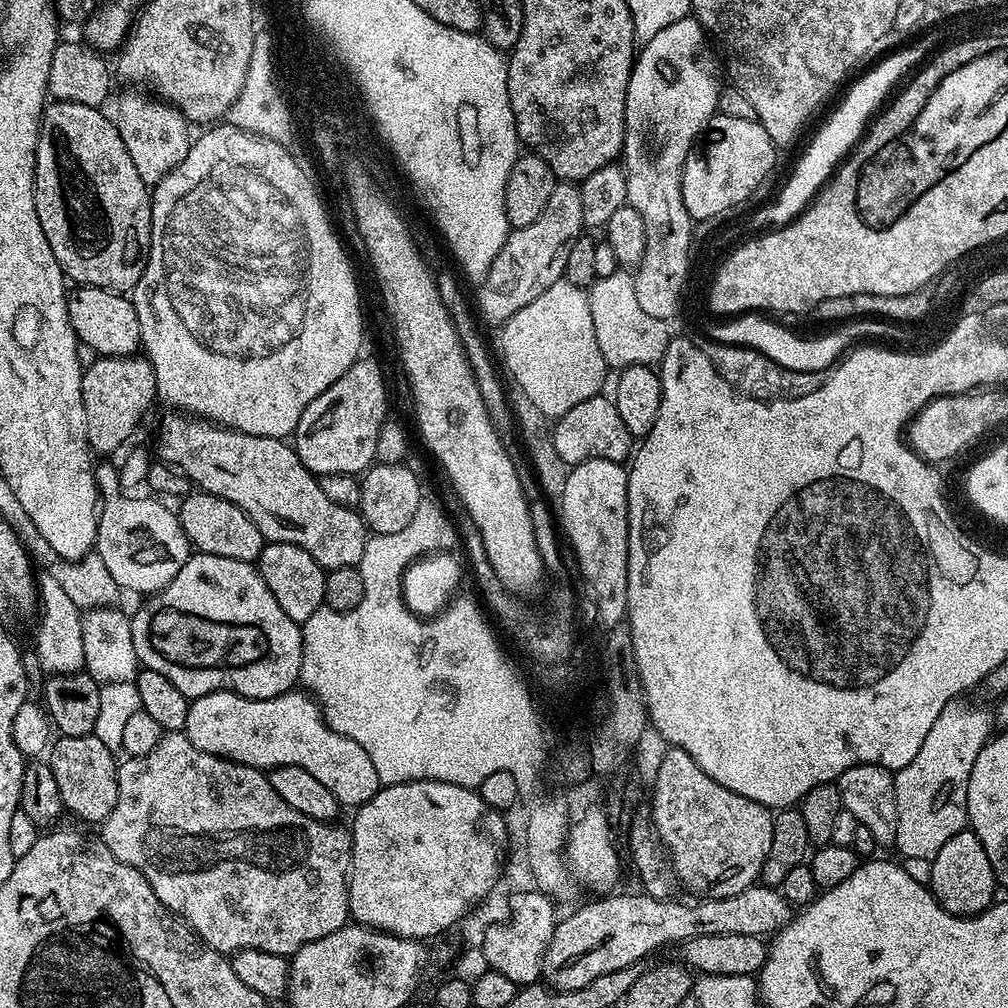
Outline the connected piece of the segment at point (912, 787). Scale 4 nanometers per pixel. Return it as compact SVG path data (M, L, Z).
M951 700L938 722L930 726L930 734L926 734L922 750L914 754L914 762L895 773L898 822L894 848L908 860L930 862L954 834L968 828L966 790L970 770L974 770L974 758L993 735L994 716L982 705L966 701Z

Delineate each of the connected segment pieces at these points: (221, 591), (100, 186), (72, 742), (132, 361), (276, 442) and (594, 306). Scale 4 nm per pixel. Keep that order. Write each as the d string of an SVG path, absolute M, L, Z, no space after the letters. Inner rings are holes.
M196 552L167 586L145 600L148 601L130 616L136 659L144 668L158 670L162 678L170 678L184 696L237 692L239 696L261 700L281 696L297 687L304 649L301 625L295 624L278 606L255 563Z
M52 100L45 103L36 147L36 209L38 222L42 222L42 234L46 234L46 242L50 242L50 250L54 250L54 258L58 258L58 266L73 285L105 288L111 292L128 294L142 278L144 262L148 259L148 247L152 241L152 194L149 184L142 182L141 176L138 175L138 166L134 166L126 150L126 142L122 142L122 134L118 134L115 119L111 115L103 116L102 113L100 108L82 106L78 102Z
M95 735L82 738L60 736L51 745L46 762L54 770L65 809L88 824L103 825L118 802L118 760L114 752Z
M143 355L102 356L84 368L82 402L86 406L86 434L93 453L116 452L136 432L144 411L157 399L156 375Z
M186 414L183 420L162 420L164 432L156 444L156 452L161 461L173 464L175 468L186 473L199 491L209 492L218 498L226 498L226 502L234 502L234 506L242 509L246 515L262 530L265 541L277 544L286 542L294 546L302 546L314 562L325 570L333 568L357 567L362 558L366 529L364 520L356 508L338 506L326 498L319 479L302 466L295 447L287 439L278 436L251 436L245 432L233 432L221 428L219 432L208 432L208 422L193 418Z
M618 268L614 274L597 277L588 293L598 348L611 369L623 370L634 364L652 366L660 362L668 349L672 332L665 319L651 316L640 307L631 271Z

